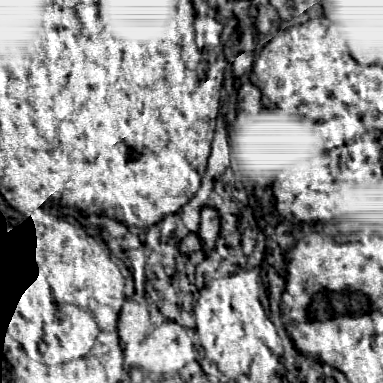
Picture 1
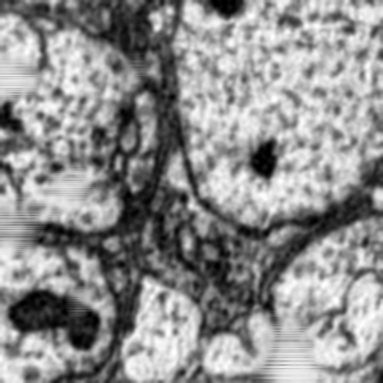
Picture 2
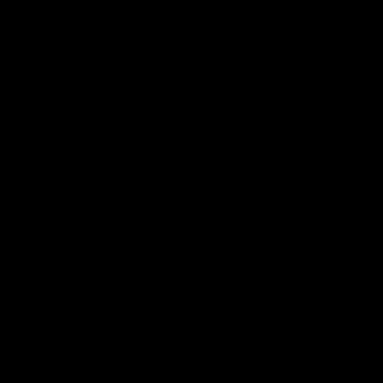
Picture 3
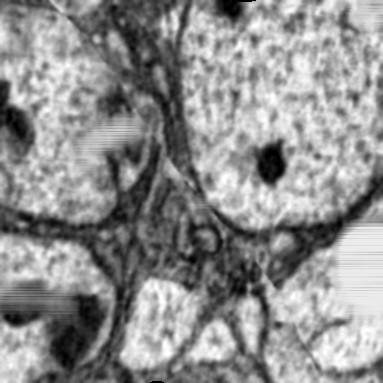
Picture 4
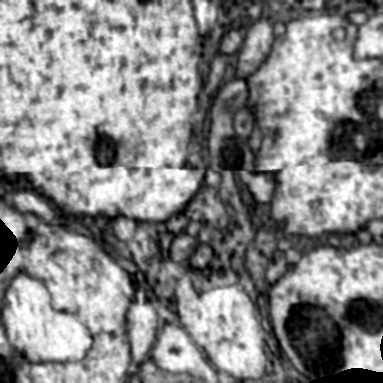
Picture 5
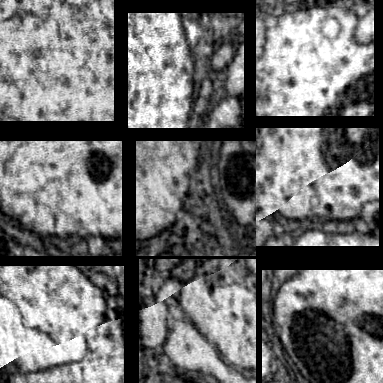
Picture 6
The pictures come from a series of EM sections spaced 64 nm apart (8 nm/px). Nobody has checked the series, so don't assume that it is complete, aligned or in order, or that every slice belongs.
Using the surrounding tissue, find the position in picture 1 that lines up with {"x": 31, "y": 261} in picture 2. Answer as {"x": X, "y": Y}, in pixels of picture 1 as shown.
{"x": 364, "y": 251}

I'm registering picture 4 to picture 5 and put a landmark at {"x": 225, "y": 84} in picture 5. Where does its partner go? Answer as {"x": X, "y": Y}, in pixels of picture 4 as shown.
{"x": 151, "y": 93}

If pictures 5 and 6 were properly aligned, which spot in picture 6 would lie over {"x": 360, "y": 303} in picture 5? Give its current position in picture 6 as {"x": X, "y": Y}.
{"x": 365, "y": 312}

